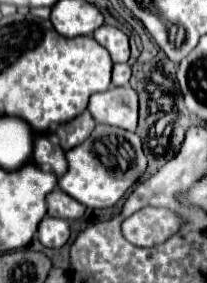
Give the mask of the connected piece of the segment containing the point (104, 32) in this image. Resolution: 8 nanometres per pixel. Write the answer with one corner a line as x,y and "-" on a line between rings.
102,25
100,29
94,31
94,39
108,49
110,57
114,63
126,63
130,57
130,47
128,47
128,35
120,31
118,27
112,25

